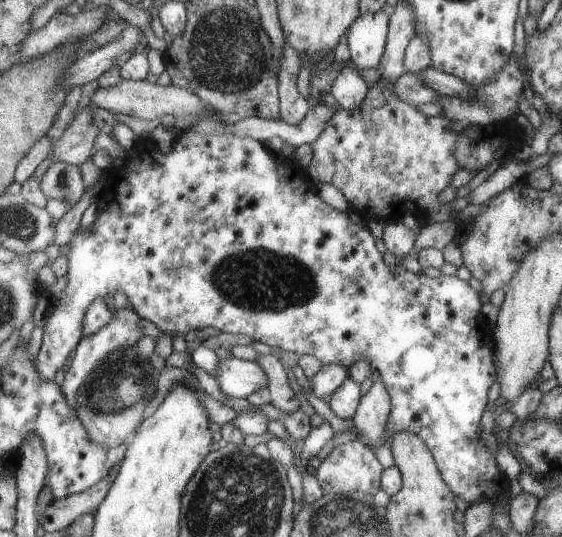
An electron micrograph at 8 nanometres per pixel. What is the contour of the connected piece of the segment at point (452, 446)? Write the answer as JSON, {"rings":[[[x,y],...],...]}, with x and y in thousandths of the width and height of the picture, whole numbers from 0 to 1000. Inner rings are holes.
{"rings":[[[338,242],[319,246],[308,257],[306,279],[290,287],[276,272],[263,276],[256,263],[247,261],[238,270],[230,291],[214,309],[194,311],[203,320],[187,333],[185,350],[176,365],[178,372],[192,372],[189,387],[174,395],[174,406],[157,428],[144,428],[142,421],[135,436],[110,471],[121,475],[123,508],[117,514],[117,536],[93,557],[94,581],[80,605],[80,624],[73,654],[62,670],[68,693],[87,709],[100,708],[100,696],[117,682],[125,655],[142,637],[148,626],[144,601],[148,600],[146,577],[174,551],[183,555],[190,547],[201,547],[206,538],[217,540],[226,553],[228,566],[244,581],[251,594],[258,594],[274,605],[285,618],[319,618],[327,624],[338,615],[361,613],[367,607],[384,611],[391,618],[406,622],[432,622],[452,635],[466,637],[488,650],[512,652],[523,659],[552,659],[560,663],[573,680],[605,680],[617,691],[625,678],[641,669],[653,669],[660,685],[667,691],[667,704],[674,704],[683,723],[692,732],[698,756],[692,764],[690,788],[685,797],[685,827],[690,831],[698,812],[712,803],[730,803],[742,808],[763,832],[765,842],[778,857],[779,872],[785,873],[788,894],[808,920],[826,929],[831,939],[856,937],[865,927],[875,927],[879,920],[890,920],[904,898],[900,886],[883,868],[881,849],[861,838],[854,819],[854,797],[851,782],[861,767],[865,752],[865,730],[883,700],[881,678],[875,678],[875,622],[854,603],[854,559],[851,544],[843,544],[831,525],[801,512],[779,512],[758,516],[749,508],[722,505],[714,493],[690,495],[680,488],[676,469],[669,469],[665,447],[658,432],[642,415],[626,417],[619,399],[603,395],[577,380],[562,361],[552,361],[555,354],[541,354],[544,318],[530,311],[530,304],[516,292],[498,296],[496,317],[484,320],[484,291],[470,283],[470,272],[445,255],[422,255],[416,251],[359,251]]]}

